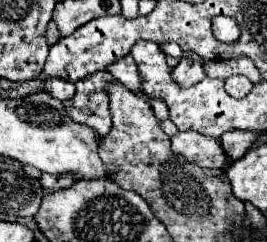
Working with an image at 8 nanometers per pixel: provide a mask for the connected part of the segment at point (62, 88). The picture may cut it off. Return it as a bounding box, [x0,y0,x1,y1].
[42,78,76,100]

